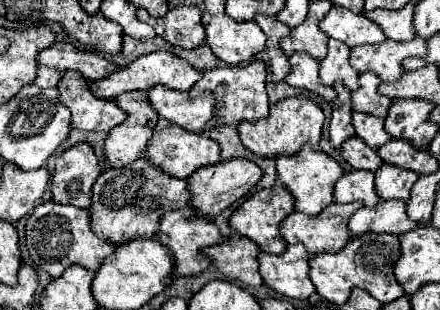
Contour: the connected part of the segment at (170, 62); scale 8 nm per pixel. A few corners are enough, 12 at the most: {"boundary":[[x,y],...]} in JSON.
{"boundary":[[168,50],[90,84],[98,98],[164,84],[190,90],[204,72]]}

